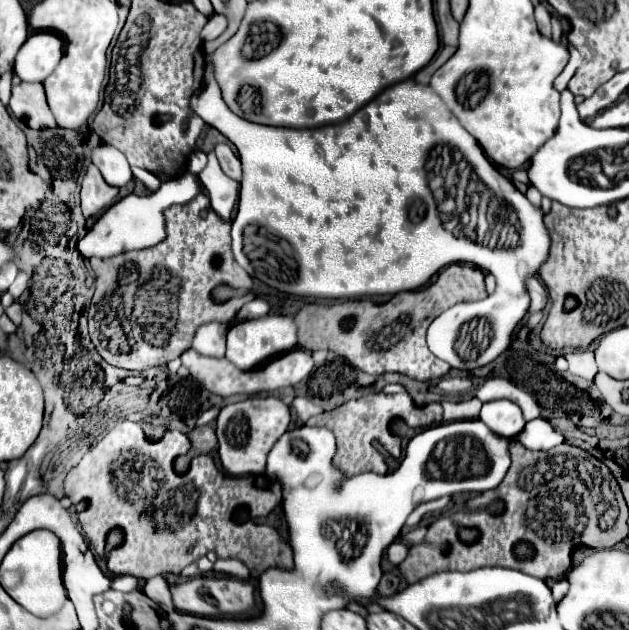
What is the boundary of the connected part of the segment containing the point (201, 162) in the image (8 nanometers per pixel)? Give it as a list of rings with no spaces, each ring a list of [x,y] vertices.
[[[193,151],[193,153],[189,155],[189,159],[187,159],[187,169],[189,169],[191,173],[199,175],[199,171],[205,167],[205,163],[207,163],[207,155],[205,155],[203,151]]]

